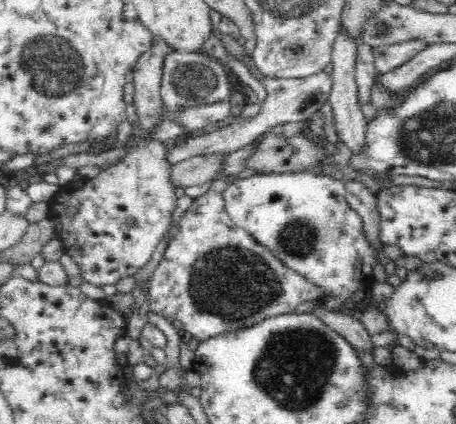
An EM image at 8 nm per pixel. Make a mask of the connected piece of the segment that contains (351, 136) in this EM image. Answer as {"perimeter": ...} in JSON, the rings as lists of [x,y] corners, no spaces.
{"perimeter":[[[340,27],[340,33],[338,33],[336,41],[334,41],[331,56],[333,72],[330,76],[333,79],[333,84],[328,99],[332,107],[332,113],[335,115],[334,124],[338,139],[342,140],[346,147],[352,150],[352,153],[361,152],[361,149],[365,146],[365,131],[367,130],[366,118],[358,104],[358,85],[354,78],[354,67],[359,45],[360,42],[356,41],[351,35],[348,35],[343,27]]]}

